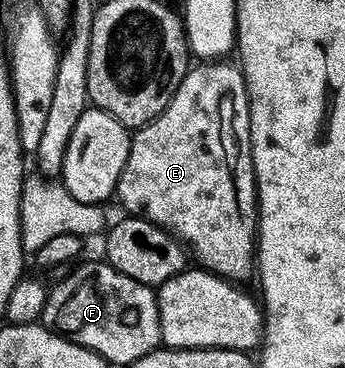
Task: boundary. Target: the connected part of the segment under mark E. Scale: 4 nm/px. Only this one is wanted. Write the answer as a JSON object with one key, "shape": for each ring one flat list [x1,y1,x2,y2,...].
{"shape":[[198,62,198,65,179,82,178,88,173,89,168,106,155,120,149,120,144,127,137,129,130,137,130,153,128,162,118,179,116,200,126,207,125,211,131,216,141,216,143,220,151,220,153,224,159,224,164,231,178,237,183,245,192,253,199,265,207,272,222,277,231,282,242,282,246,275,253,273,256,268,256,229,258,227,258,201,250,198,238,205,238,188,234,185,234,171,238,168,238,136,234,133,234,116,238,120,245,121,250,115,250,105,246,95,246,80,242,76,242,69,237,63,222,64,226,62]]}

